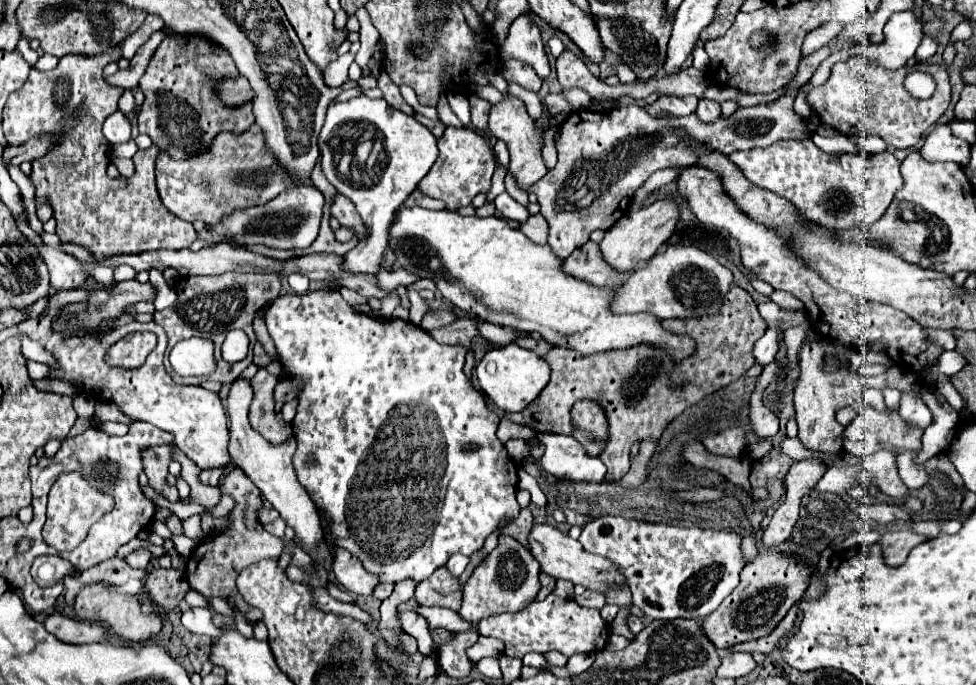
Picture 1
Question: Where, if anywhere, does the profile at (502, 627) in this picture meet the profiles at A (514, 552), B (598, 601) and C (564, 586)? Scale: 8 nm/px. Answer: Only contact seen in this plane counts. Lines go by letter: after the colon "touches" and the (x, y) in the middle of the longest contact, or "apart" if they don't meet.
A: touches (506, 612)
B: touches (584, 606)
C: touches (562, 597)

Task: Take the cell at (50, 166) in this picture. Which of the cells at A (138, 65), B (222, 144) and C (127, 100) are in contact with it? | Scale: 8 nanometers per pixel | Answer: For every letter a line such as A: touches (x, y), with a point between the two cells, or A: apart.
A: touches (113, 83)
B: touches (160, 196)
C: touches (119, 98)

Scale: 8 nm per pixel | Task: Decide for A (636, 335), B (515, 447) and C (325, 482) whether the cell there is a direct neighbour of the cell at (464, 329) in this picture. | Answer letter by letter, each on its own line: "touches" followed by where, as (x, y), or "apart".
A: touches (477, 317)
B: apart
C: touches (447, 343)

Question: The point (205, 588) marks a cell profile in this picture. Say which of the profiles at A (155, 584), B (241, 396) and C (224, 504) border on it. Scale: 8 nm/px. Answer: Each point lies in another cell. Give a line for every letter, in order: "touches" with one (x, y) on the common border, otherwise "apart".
A: touches (186, 580)
B: touches (252, 482)
C: touches (232, 499)

